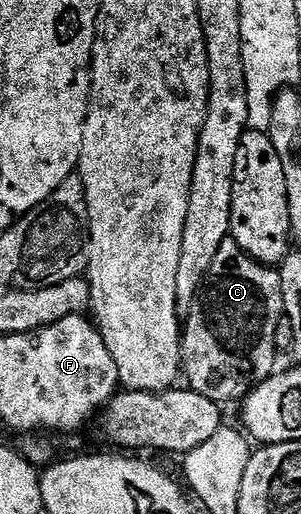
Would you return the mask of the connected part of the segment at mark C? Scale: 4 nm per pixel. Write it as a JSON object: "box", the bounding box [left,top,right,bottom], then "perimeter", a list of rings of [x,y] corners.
{"box":[181,237,284,405],"perimeter":[[[229,237],[221,245],[221,249],[217,249],[217,257],[213,257],[213,265],[209,265],[209,273],[204,275],[203,283],[188,311],[191,312],[188,315],[186,312],[185,322],[181,327],[181,371],[190,390],[201,393],[201,397],[209,397],[217,404],[226,405],[234,399],[242,400],[255,384],[264,383],[270,375],[276,374],[275,334],[278,333],[279,327],[281,331],[284,314],[281,281],[274,266],[259,263],[249,257]]]}

